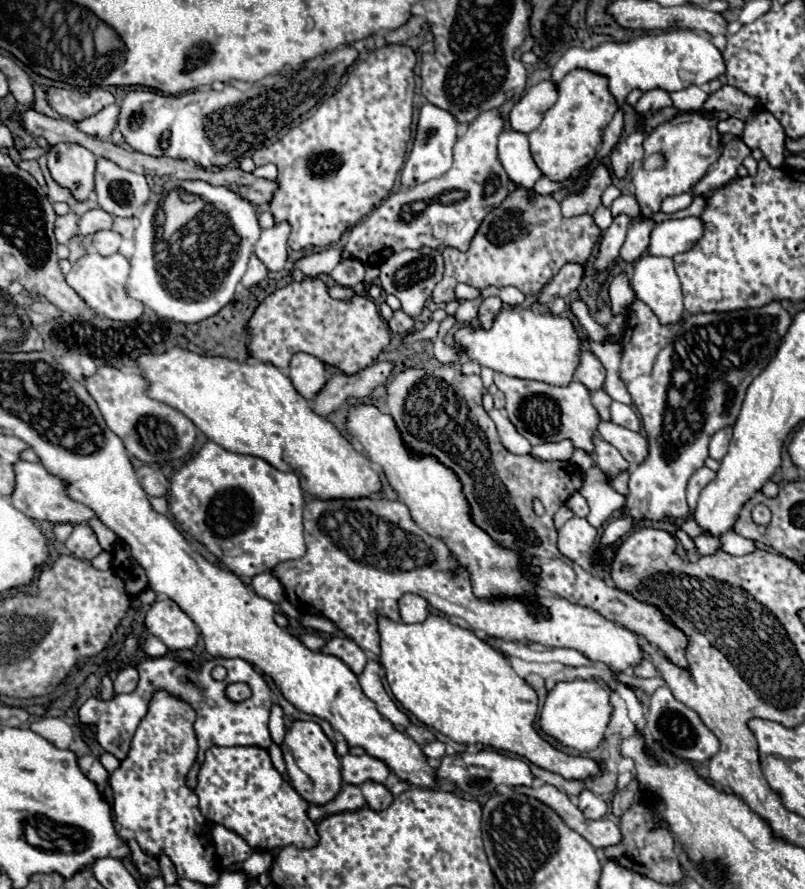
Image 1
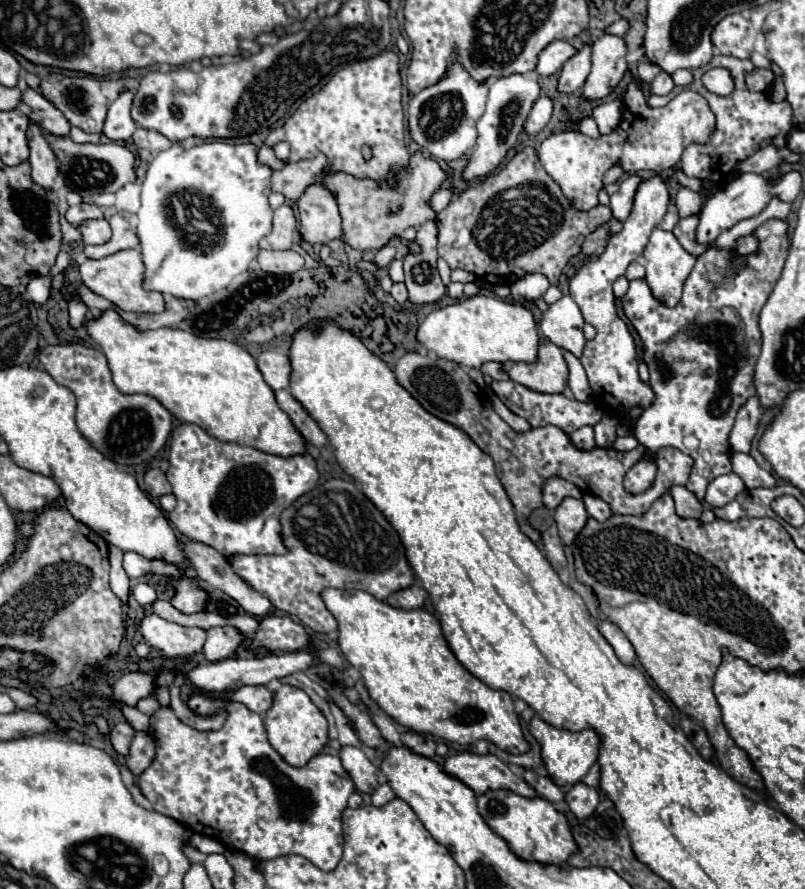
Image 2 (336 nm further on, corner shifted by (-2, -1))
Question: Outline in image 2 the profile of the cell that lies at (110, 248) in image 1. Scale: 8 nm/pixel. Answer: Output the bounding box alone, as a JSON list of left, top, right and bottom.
[80,220,110,244]

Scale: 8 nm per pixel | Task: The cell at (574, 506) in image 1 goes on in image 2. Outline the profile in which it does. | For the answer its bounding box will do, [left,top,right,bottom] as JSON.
[544,476,582,510]

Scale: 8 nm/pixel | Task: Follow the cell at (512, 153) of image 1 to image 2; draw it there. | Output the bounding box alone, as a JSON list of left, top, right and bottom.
[524,96,552,134]

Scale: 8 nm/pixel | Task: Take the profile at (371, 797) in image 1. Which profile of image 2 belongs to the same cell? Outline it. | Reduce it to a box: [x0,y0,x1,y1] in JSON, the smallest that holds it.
[340,746,380,792]

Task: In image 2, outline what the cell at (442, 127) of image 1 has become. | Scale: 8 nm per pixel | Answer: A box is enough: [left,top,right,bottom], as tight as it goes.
[408,62,488,162]

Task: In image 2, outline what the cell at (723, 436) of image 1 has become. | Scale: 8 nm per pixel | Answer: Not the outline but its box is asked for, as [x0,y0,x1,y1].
[730,396,762,452]

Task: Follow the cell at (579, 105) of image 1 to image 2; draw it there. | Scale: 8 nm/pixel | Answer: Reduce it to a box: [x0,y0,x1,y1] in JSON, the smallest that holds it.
[582,34,626,100]

